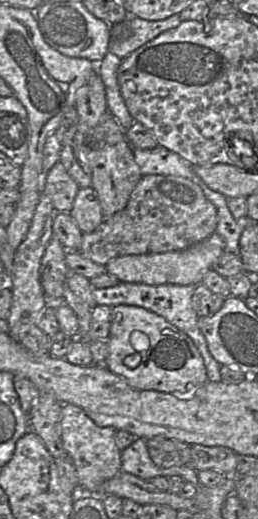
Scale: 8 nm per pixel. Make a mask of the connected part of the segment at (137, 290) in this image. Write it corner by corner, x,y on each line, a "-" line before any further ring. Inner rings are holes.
120,282
116,286
108,288
92,288
92,294
97,305
106,305
114,307
117,305
131,305
138,306
152,311
157,315
162,316
169,323
187,334
200,352
208,380
212,382
220,382
222,380
220,374
219,364
210,354
206,339
199,327
199,317
192,306
192,296
197,285
176,285
176,284
162,284
162,285
147,285
143,283
123,283

